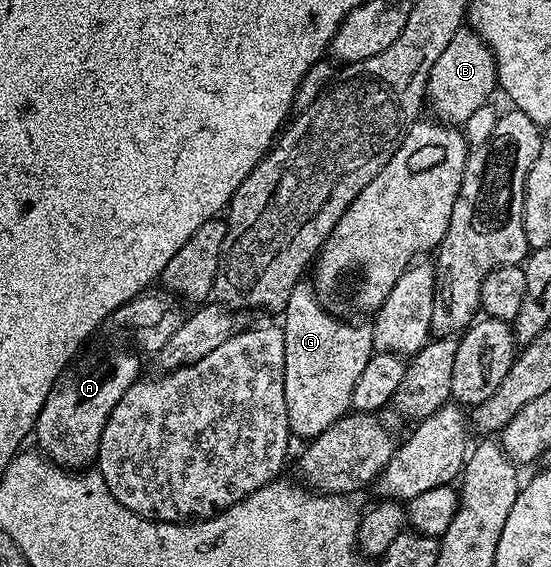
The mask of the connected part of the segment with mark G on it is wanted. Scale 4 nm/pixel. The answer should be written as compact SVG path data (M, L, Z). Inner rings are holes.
M306 283L293 287L285 307L281 310L281 317L285 339L285 411L289 415L289 427L296 438L314 439L321 435L321 431L333 427L337 419L352 412L353 387L357 384L365 363L369 363L371 354L376 352L371 325L334 317L316 299L314 288Z

